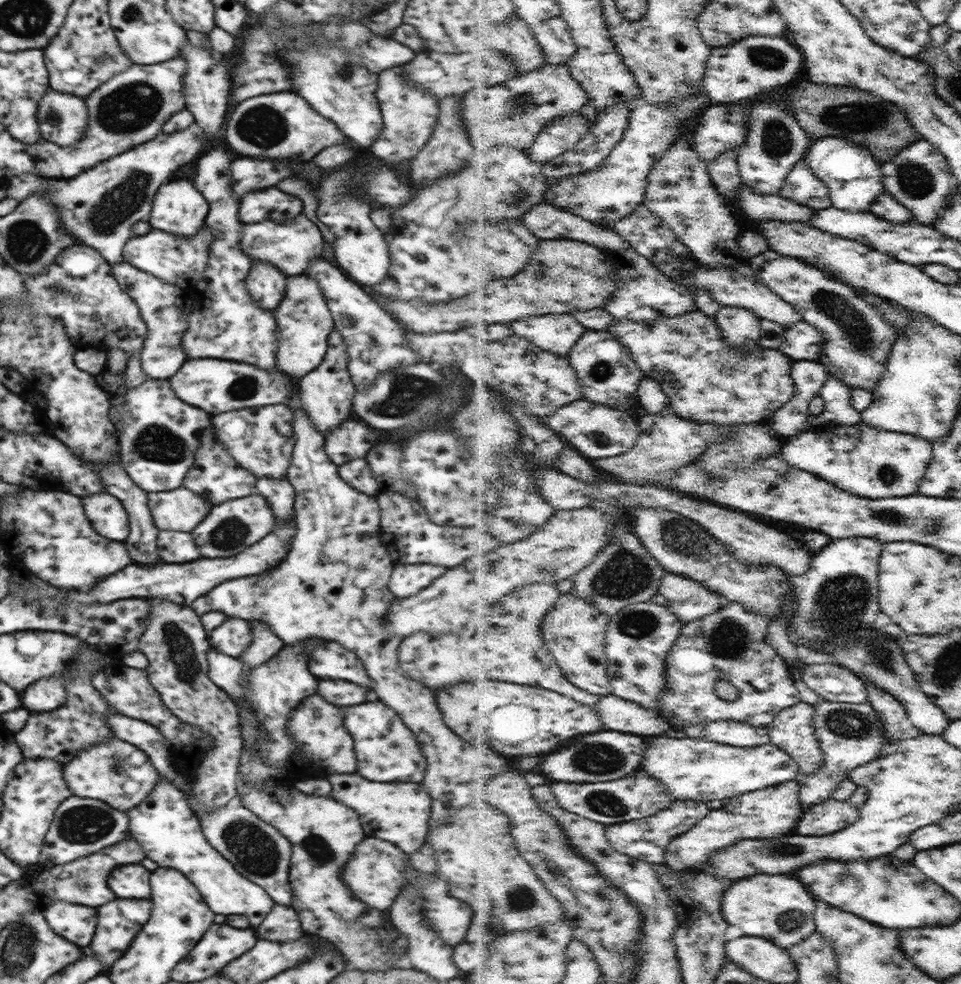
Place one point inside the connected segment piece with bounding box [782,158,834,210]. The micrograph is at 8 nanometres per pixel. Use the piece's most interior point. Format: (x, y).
(804, 186)

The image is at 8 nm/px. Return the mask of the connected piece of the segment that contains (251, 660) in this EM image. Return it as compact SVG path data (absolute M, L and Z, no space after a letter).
M262 621L249 622L253 640L246 650L239 656L239 660L247 670L252 670L255 666L264 664L272 658L284 645L283 640L274 634L274 631Z

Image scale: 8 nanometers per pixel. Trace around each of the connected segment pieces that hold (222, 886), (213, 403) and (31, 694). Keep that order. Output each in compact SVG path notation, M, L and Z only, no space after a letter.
M160 776L144 801L125 812L130 818L130 832L138 838L146 850L146 856L158 866L176 868L186 874L215 913L243 915L254 928L271 911L275 904L272 897L261 886L244 878L229 860L206 841L201 822L191 809L187 794L164 776Z
M188 358L177 374L169 378L176 396L192 406L205 410L211 416L231 410L254 409L254 406L286 404L295 390L290 377L270 374L252 364L217 358Z
M62 678L34 682L21 693L22 708L36 710L36 712L54 710L64 702L66 702L66 690L64 690Z

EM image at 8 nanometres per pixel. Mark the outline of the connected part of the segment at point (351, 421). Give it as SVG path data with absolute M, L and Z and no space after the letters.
M355 417L346 419L340 426L326 434L324 448L329 459L340 466L364 458L376 446L378 434Z

